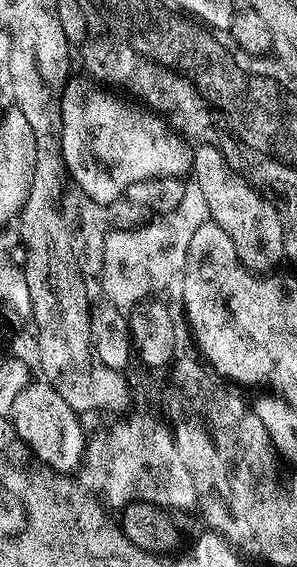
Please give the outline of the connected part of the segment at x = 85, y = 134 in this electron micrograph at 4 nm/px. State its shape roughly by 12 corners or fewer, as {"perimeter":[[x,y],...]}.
{"perimeter":[[91,78],[60,97],[64,166],[94,202],[184,178],[193,145]]}

